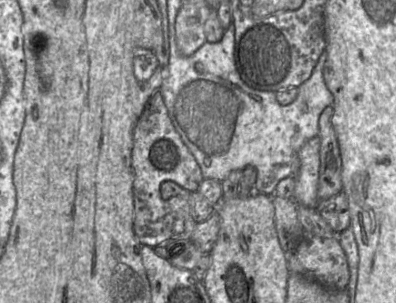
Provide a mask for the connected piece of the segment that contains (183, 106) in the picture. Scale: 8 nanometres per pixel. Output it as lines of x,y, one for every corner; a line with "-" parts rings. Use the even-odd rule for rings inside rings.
231,24
227,29
225,29
224,35
219,42
210,43
206,41
193,55
189,57
182,56
179,52
176,41
169,41
170,43
170,56
169,56
169,64
168,64
168,74
164,79
162,85
160,86
160,91
164,99
164,103
167,107
169,116
171,121
174,125
174,128
180,135
183,143
187,146
189,151
195,157
197,163
200,166
202,171
202,176
204,179
217,179
222,182
227,176
230,174
231,171
241,169
243,170
247,166
254,166
257,170
257,178
255,183
255,189
258,192
265,193
268,195
275,194
275,189
278,182
288,176
293,176
294,179
296,177
296,162
298,158
298,154
302,146
311,138
318,136
319,134
319,116
321,112
327,107
332,106
334,97
332,93
327,88
324,77
323,77
323,69
324,64
327,59
327,52
326,50
321,54
319,57
311,76
308,80
302,83
298,88
298,94
296,99
288,104
288,105
281,105
278,103
276,99
276,92
267,92
267,91
260,91
250,88
246,85
243,80
241,79
237,68
235,66
234,61
234,34
235,28
233,24

